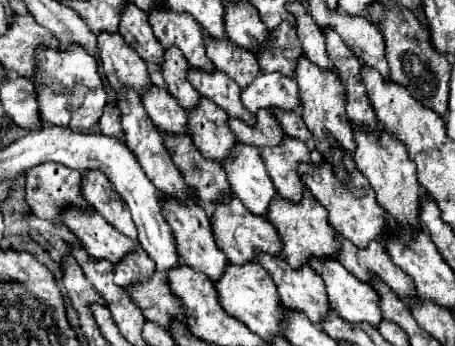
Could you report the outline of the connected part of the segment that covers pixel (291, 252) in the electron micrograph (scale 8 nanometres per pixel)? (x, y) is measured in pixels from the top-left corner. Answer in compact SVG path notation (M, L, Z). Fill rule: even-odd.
M303 188L303 200L301 202L289 202L281 196L275 196L267 210L267 220L275 226L281 238L281 256L293 266L299 268L305 264L311 256L317 258L335 258L337 256L337 242L335 242L335 230L327 222L327 210L311 196L309 188Z

